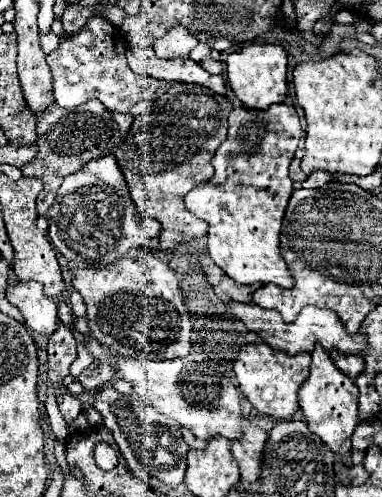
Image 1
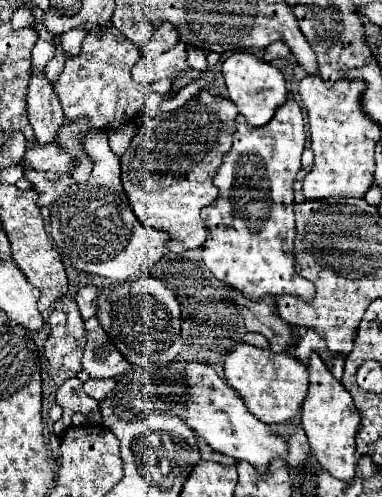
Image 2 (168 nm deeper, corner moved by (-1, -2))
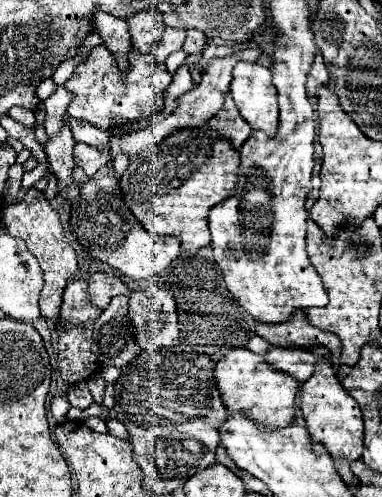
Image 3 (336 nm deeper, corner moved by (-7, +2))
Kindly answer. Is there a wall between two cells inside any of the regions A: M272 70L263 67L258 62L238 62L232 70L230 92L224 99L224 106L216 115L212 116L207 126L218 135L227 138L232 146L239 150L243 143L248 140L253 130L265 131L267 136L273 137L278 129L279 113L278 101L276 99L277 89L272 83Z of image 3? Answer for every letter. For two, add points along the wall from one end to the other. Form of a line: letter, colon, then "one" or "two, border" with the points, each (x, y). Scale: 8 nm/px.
A: two, border (229, 92), (239, 115), (253, 129)

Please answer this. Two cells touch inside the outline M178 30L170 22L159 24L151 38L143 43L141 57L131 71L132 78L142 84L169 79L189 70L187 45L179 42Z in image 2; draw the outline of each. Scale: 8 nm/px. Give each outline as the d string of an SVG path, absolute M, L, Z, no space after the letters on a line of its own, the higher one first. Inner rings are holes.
M170 22L159 24L151 34L151 38L142 44L140 48L141 56L148 58L159 57L179 42L178 32Z
M178 42L159 57L141 56L131 71L132 78L142 84L149 84L159 79L170 80L174 75L190 69L186 63L186 55L187 45Z

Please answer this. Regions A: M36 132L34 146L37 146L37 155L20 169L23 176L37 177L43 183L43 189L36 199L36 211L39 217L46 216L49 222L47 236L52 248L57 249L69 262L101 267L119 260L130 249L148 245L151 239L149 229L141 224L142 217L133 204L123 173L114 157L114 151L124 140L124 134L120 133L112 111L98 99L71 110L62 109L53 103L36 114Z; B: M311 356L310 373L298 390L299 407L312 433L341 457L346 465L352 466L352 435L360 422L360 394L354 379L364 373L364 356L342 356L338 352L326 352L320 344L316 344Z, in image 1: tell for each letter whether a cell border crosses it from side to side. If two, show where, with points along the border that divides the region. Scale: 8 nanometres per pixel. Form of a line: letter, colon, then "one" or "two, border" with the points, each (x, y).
A: two, border (113, 154), (88, 160), (69, 173), (58, 187), (46, 209), (46, 215)
B: two, border (330, 352), (329, 355), (332, 360), (343, 372), (353, 379)

